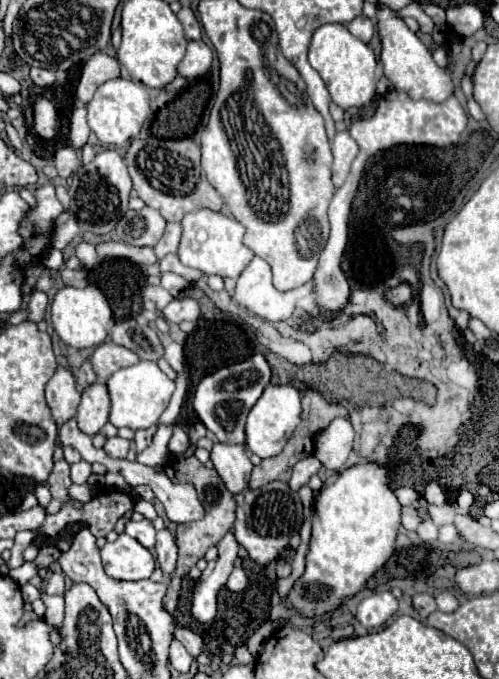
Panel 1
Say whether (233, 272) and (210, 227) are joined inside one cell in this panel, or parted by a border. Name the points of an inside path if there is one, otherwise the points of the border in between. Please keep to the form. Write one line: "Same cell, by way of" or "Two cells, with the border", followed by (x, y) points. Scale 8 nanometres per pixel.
Same cell, by way of (226, 246)

